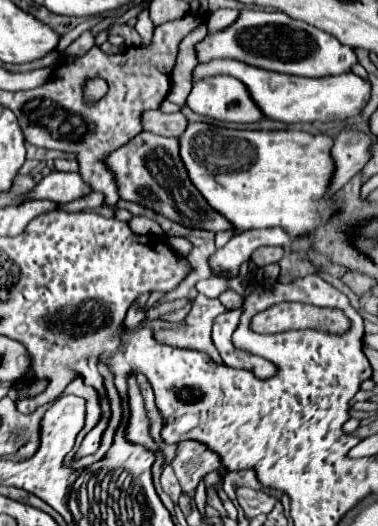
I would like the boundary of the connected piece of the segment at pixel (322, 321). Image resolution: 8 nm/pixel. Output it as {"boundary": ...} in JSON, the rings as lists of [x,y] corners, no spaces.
{"boundary":[[[282,302],[258,312],[250,328],[258,334],[276,334],[286,330],[306,330],[316,328],[330,334],[342,334],[350,330],[350,320],[334,308],[318,308],[312,304]]]}

